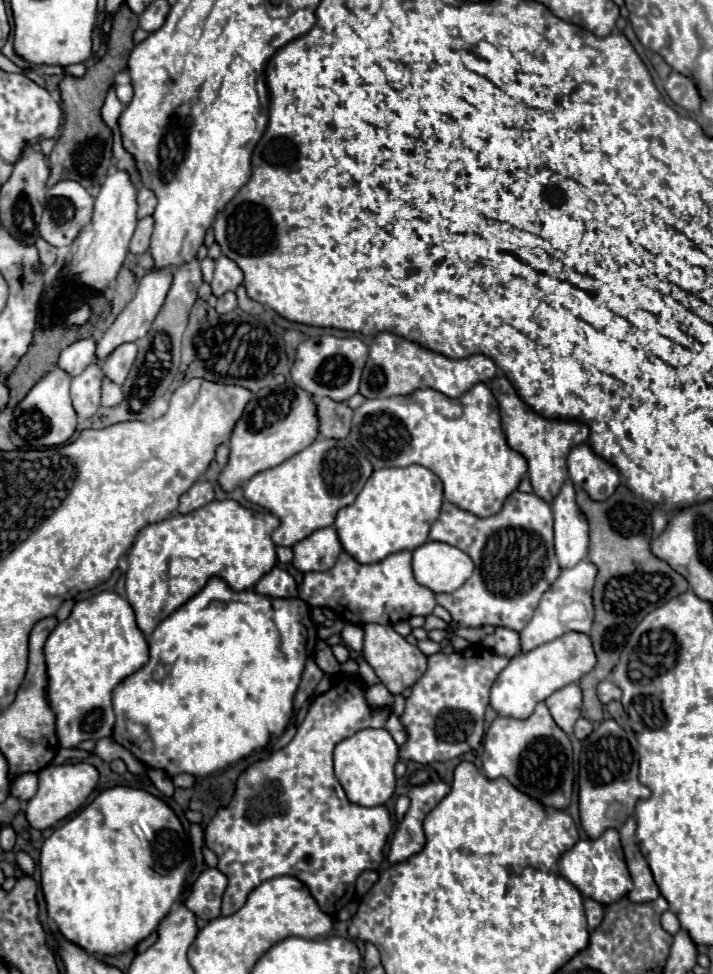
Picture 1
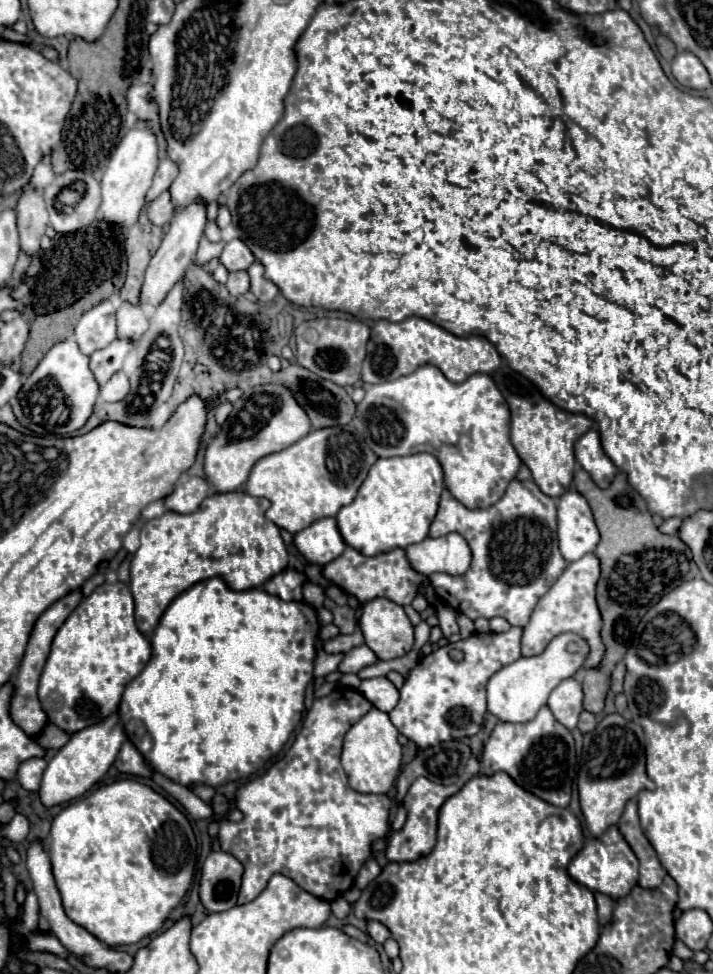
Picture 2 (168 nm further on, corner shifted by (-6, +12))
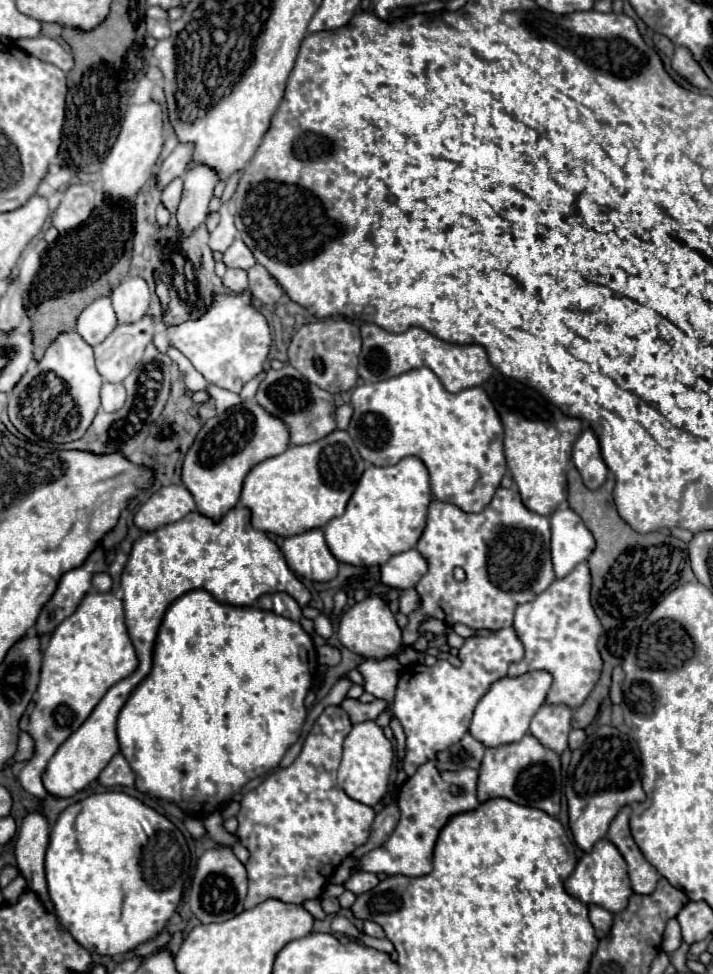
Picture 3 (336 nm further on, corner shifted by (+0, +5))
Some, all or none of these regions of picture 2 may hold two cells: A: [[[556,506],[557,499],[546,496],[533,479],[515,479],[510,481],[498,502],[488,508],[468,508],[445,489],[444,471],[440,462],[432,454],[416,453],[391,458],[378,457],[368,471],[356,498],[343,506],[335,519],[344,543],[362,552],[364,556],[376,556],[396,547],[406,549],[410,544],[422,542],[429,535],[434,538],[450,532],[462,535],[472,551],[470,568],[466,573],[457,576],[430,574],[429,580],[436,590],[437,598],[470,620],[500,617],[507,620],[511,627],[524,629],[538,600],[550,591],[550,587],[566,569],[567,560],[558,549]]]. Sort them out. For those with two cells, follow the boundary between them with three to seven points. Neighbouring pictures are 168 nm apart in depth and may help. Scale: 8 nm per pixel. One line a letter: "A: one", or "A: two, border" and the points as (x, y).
A: two, border (444, 488), (441, 491), (437, 511), (429, 526), (429, 534)

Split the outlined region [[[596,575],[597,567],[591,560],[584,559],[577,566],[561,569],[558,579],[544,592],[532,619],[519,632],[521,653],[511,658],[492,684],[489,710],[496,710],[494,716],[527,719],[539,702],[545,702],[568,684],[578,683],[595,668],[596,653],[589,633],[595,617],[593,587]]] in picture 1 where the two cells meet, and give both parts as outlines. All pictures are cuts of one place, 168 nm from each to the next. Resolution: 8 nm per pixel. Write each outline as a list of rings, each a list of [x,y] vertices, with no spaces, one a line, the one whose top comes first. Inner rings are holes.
[[[584,559],[572,568],[561,569],[558,579],[551,584],[539,600],[536,611],[528,625],[519,632],[521,653],[528,653],[546,642],[560,638],[569,632],[589,635],[593,626],[595,610],[593,606],[593,587],[597,567],[589,559]]]
[[[569,632],[560,638],[546,642],[528,653],[519,653],[509,661],[508,666],[500,672],[492,684],[489,694],[489,710],[496,710],[494,716],[504,716],[524,720],[534,713],[539,702],[568,686],[578,683],[582,676],[595,668],[596,653],[592,648],[589,635]]]

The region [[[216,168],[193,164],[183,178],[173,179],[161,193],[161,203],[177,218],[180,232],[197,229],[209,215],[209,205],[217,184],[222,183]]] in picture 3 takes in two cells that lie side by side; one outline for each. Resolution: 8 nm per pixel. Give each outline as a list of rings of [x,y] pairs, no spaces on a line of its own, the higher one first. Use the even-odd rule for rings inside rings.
[[[193,164],[192,168],[188,168],[183,177],[182,198],[174,214],[180,232],[189,233],[205,224],[209,215],[208,203],[216,185],[222,181],[219,171],[207,164]]]
[[[183,178],[173,179],[161,193],[161,203],[166,206],[170,214],[178,210],[183,193]]]

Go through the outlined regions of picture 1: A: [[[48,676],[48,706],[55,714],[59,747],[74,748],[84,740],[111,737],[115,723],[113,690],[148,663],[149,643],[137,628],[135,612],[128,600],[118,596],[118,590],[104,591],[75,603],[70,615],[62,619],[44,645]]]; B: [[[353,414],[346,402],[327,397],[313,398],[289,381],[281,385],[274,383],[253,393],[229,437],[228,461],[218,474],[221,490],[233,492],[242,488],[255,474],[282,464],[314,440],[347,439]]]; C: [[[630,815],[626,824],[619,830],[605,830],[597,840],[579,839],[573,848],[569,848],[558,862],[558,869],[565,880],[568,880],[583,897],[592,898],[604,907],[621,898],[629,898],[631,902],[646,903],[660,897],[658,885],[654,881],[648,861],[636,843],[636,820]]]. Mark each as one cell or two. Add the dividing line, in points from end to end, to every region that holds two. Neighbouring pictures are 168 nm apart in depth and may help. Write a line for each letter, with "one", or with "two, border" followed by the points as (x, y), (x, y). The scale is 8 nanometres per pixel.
A: one
B: two, border (314, 398), (317, 434), (320, 437)
C: two, border (619, 830), (624, 861), (633, 884), (633, 887), (626, 894), (627, 896)

